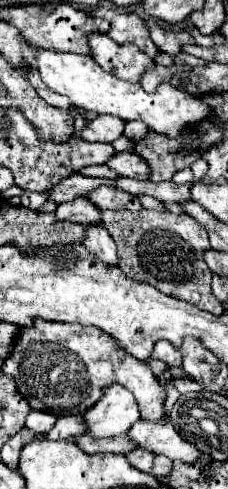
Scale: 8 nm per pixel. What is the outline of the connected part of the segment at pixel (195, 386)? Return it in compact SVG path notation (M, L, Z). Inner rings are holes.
M175 378L174 384L175 388L181 395L203 390L203 388L196 381L193 381L192 379L190 380L190 378Z

